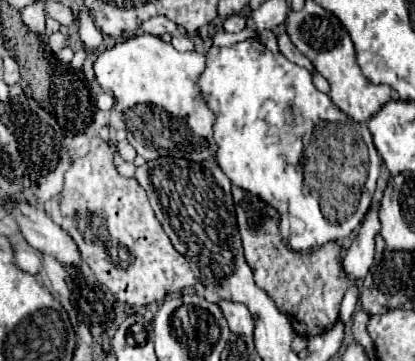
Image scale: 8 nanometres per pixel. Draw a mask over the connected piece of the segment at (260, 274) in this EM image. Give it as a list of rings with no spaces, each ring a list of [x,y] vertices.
[[[233,186],[233,200],[245,258],[253,270],[255,284],[269,294],[281,312],[285,304],[293,306],[289,310],[289,320],[299,336],[319,336],[331,330],[337,324],[339,304],[349,286],[349,278],[339,260],[341,248],[335,242],[329,242],[315,252],[297,254],[283,244],[279,232],[281,216],[273,206],[239,186]]]

